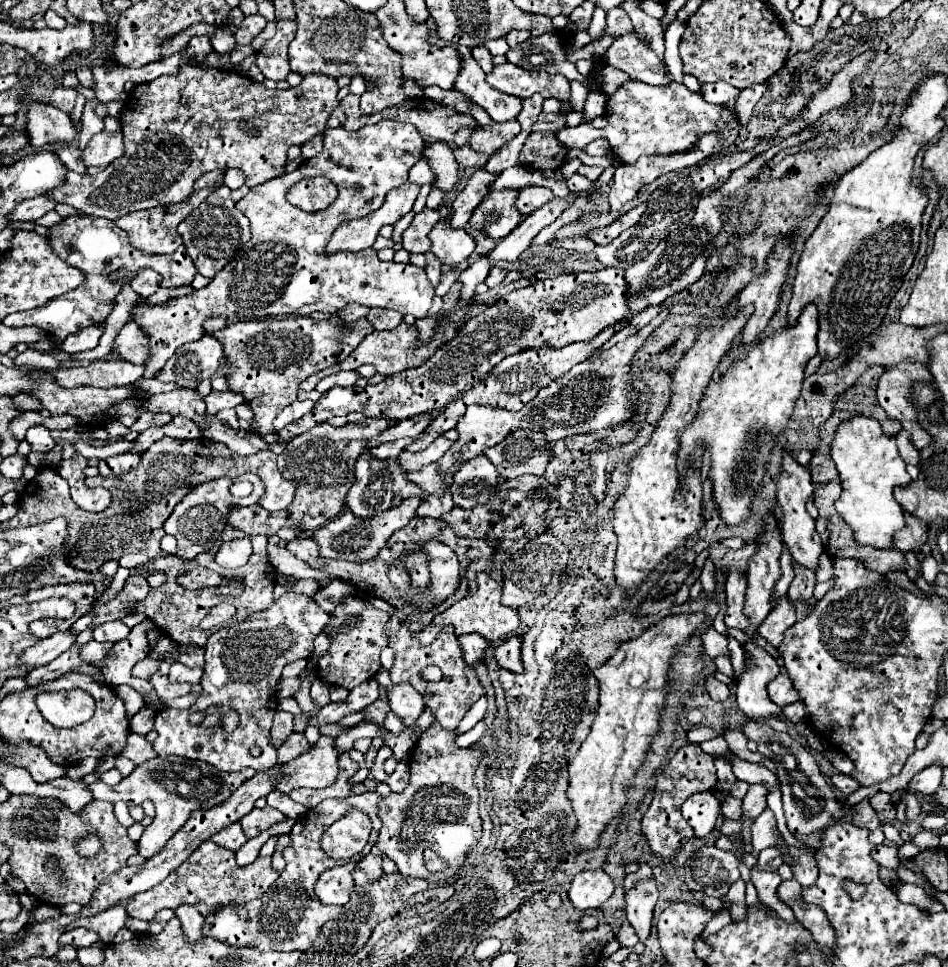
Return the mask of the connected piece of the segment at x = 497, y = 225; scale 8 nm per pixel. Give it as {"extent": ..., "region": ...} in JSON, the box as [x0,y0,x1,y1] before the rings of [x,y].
{"extent":[467,188,521,240],"region":[[[511,188],[501,192],[489,192],[475,208],[467,224],[467,232],[479,230],[493,240],[505,238],[521,222],[521,214],[515,206],[515,194],[517,190]]]}

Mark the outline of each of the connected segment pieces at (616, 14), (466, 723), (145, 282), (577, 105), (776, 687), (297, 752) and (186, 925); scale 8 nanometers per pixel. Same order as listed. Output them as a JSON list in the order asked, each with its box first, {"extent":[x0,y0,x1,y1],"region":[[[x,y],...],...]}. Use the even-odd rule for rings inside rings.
[{"extent":[605,10,633,38],"region":[[[609,10],[607,12],[607,30],[605,34],[613,34],[615,38],[621,34],[627,34],[633,30],[633,24],[629,20],[629,16],[623,10]]]},{"extent":[457,696,487,734],"region":[[[481,696],[473,706],[471,706],[471,710],[465,714],[465,718],[461,720],[461,724],[457,726],[457,734],[463,734],[463,732],[467,732],[467,730],[471,730],[483,716],[485,716],[485,712],[487,712],[487,696]]]},{"extent":[133,270,159,298],"region":[[[141,270],[141,272],[133,278],[133,290],[135,290],[141,298],[151,296],[157,288],[159,288],[159,274],[155,274],[153,270]]]},{"extent":[571,82,589,112],"region":[[[571,82],[571,102],[573,102],[575,112],[583,112],[587,94],[589,94],[589,90],[581,82]]]},{"extent":[767,674,799,706],"region":[[[779,674],[767,690],[771,694],[771,700],[777,702],[779,706],[785,706],[785,704],[791,704],[791,702],[799,700],[799,692],[795,690],[795,686],[793,686],[793,682],[787,674]]]},{"extent":[277,732,311,762],"region":[[[301,732],[292,733],[287,738],[287,742],[277,750],[277,758],[279,762],[291,762],[293,758],[301,756],[303,752],[307,752],[311,748],[311,744],[307,742],[307,738]]]},{"extent":[175,906,205,942],"region":[[[179,906],[179,908],[175,908],[175,914],[181,920],[181,928],[183,928],[185,938],[189,942],[199,942],[203,938],[201,928],[205,924],[205,918],[199,914],[199,910],[195,910],[193,906]]]}]

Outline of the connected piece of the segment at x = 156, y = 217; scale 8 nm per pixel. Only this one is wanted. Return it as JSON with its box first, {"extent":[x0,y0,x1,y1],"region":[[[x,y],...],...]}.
{"extent":[115,188,215,254],"region":[[[201,188],[201,190],[195,190],[191,194],[191,198],[187,198],[185,202],[179,202],[179,204],[171,204],[171,206],[157,206],[157,208],[151,208],[151,210],[139,210],[139,212],[131,212],[131,214],[125,214],[121,216],[119,220],[115,220],[115,224],[123,230],[127,230],[129,238],[131,238],[131,244],[137,248],[137,250],[143,250],[143,252],[153,252],[153,254],[171,254],[175,252],[181,244],[183,244],[183,238],[177,234],[177,224],[183,222],[191,210],[195,210],[215,188]]]}

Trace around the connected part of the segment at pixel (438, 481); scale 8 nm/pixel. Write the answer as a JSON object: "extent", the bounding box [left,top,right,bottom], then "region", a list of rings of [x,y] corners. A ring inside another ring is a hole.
{"extent":[407,462,449,496],"region":[[[433,462],[429,466],[423,466],[419,472],[407,472],[407,478],[413,480],[415,484],[419,484],[425,494],[433,494],[433,496],[443,496],[447,492],[447,488],[449,488],[443,482],[441,474],[439,474],[437,462]]]}

